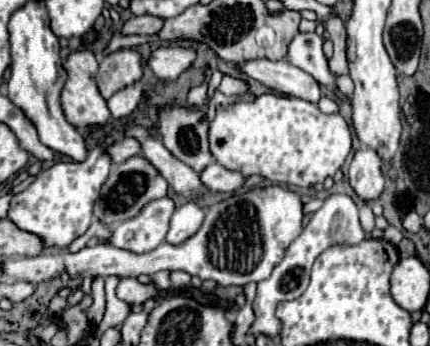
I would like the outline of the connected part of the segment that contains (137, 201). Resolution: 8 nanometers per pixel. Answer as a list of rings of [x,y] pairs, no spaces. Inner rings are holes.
[[[134,155],[124,163],[118,163],[112,167],[106,183],[102,185],[100,197],[94,205],[94,217],[100,219],[106,225],[118,225],[126,219],[132,219],[134,215],[138,215],[138,211],[142,211],[142,207],[154,199],[160,199],[166,195],[168,183],[166,179],[160,175],[160,171],[142,155]]]

